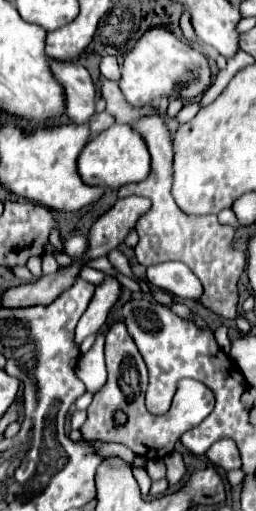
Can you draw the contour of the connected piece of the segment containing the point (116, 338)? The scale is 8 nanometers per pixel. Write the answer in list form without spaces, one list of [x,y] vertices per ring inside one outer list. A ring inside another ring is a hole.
[[[113,323],[105,335],[105,363],[107,363],[107,383],[101,391],[95,393],[91,405],[87,407],[87,421],[81,427],[83,437],[99,439],[99,441],[113,441],[127,445],[133,453],[145,457],[145,459],[163,459],[169,455],[179,441],[179,437],[199,425],[215,405],[215,397],[211,395],[211,389],[195,379],[181,379],[177,385],[177,393],[173,397],[171,409],[163,415],[151,415],[145,407],[145,389],[147,389],[147,367],[145,361],[135,347],[127,325]],[[117,409],[123,409],[127,413],[127,423],[123,427],[115,427],[113,413]]]

